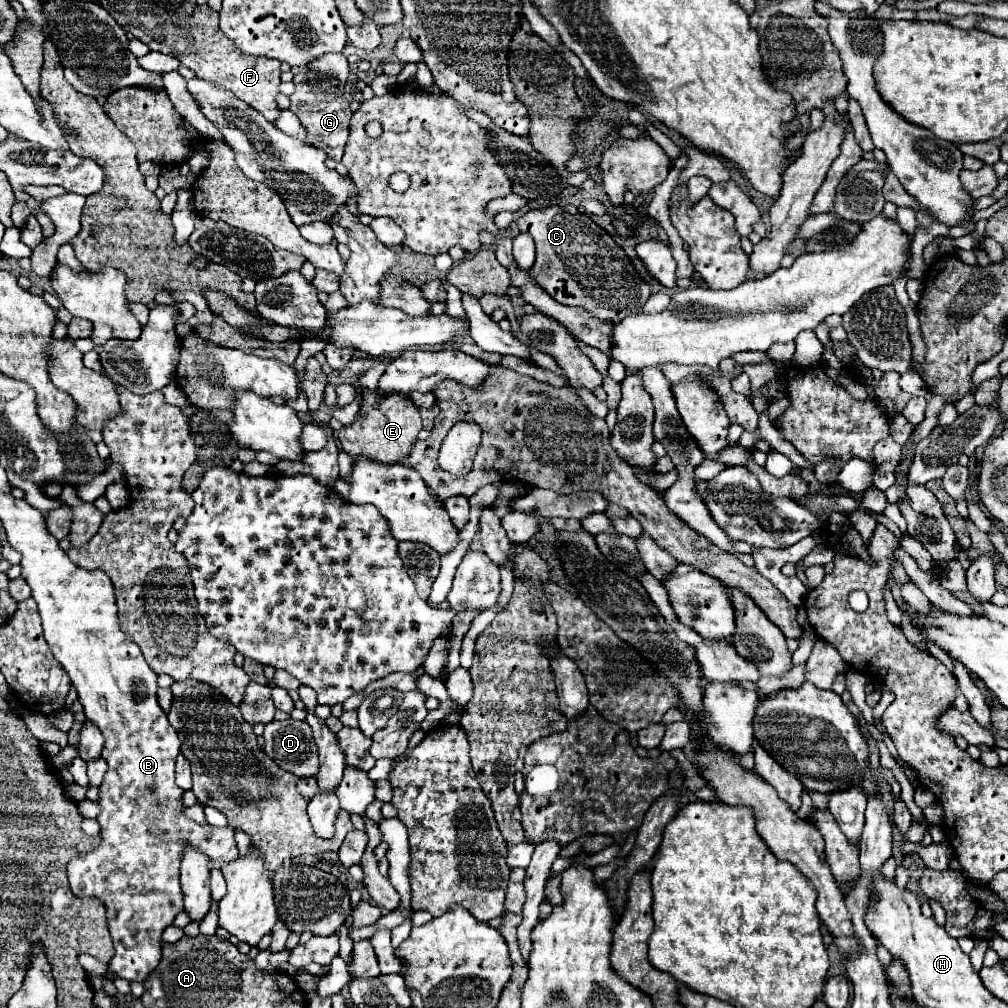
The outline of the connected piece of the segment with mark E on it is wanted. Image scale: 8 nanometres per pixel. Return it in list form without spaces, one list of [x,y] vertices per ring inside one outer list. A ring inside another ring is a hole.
[[[364,391],[362,395],[364,421],[340,429],[342,449],[352,457],[352,461],[366,457],[378,463],[400,463],[410,455],[414,443],[418,441],[418,433],[422,431],[418,409],[410,403],[408,395],[390,395],[390,399],[382,399],[376,391]]]

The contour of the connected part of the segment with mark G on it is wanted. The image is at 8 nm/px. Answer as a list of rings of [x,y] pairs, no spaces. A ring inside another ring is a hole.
[[[298,85],[296,91],[290,95],[290,111],[302,121],[302,125],[308,129],[310,133],[310,141],[312,145],[316,145],[318,149],[324,149],[328,153],[328,161],[326,165],[330,169],[334,169],[340,161],[342,161],[342,155],[344,155],[344,145],[346,145],[346,139],[350,135],[350,119],[352,119],[352,109],[350,109],[350,103],[340,97],[340,99],[334,99],[334,101],[318,101],[316,95],[310,91],[308,85]]]

